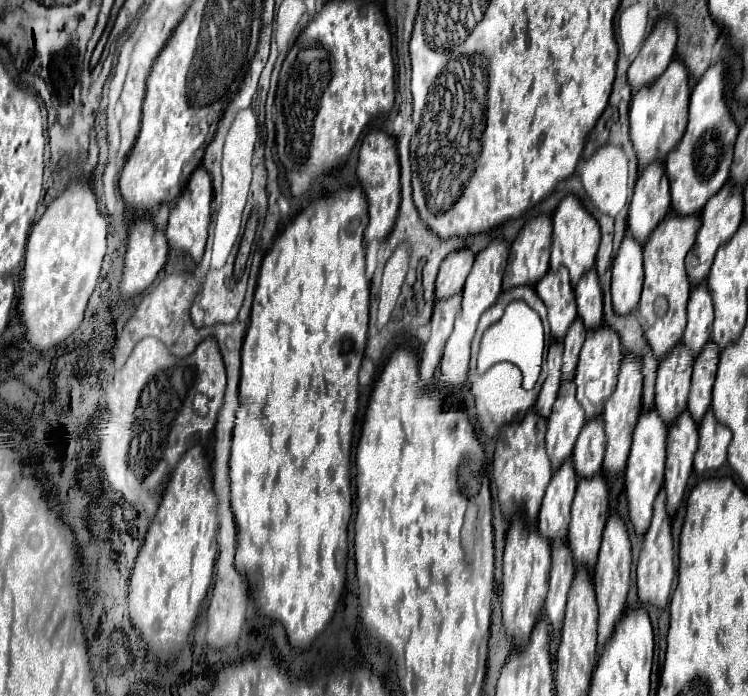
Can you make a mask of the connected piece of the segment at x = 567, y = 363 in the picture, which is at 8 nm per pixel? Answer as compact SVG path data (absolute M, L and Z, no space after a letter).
M577 317L571 323L571 327L569 327L567 335L565 335L565 341L563 341L563 345L565 345L565 351L563 351L563 367L561 367L563 379L573 379L573 375L575 375L577 357L579 357L579 351L583 347L585 333L587 333L587 329L581 323L581 317Z

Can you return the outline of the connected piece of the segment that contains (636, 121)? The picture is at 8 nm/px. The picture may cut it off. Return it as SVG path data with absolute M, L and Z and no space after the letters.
M673 59L661 77L657 77L647 87L641 87L633 95L629 121L631 121L631 141L639 157L639 167L649 165L651 161L663 161L667 153L677 145L681 133L685 133L687 105L689 105L687 69L679 59Z

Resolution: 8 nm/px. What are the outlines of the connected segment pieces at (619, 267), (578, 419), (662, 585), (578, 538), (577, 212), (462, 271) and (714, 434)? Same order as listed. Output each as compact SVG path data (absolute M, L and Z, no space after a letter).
M629 233L621 241L621 247L611 265L611 293L613 309L617 315L627 315L637 309L641 285L643 285L643 259L641 243Z
M565 381L559 387L557 401L547 419L547 451L553 463L553 469L561 465L563 459L571 457L573 445L581 427L585 425L585 413L575 399L575 383Z
M661 489L657 493L655 505L653 505L653 519L651 525L643 537L643 547L637 561L637 593L643 603L655 605L655 607L667 607L669 603L669 591L671 583L675 579L675 551L673 551L673 539L671 539L671 519L665 509L665 491Z
M601 473L593 475L593 479L579 479L575 501L571 505L571 523L569 523L569 547L573 551L575 563L585 565L587 569L593 569L597 561L597 551L601 543L601 531L605 527L605 519L609 513L609 499L607 499L607 481Z
M567 195L555 209L555 213L551 215L553 219L553 247L551 247L551 261L549 267L553 271L557 271L559 267L567 267L569 275L571 275L571 285L577 283L577 279L581 279L581 275L595 265L595 255L597 255L597 247L599 247L599 227L597 221L593 219L593 215L581 205L581 201L575 195Z
M469 249L451 251L439 267L439 275L437 275L437 283L435 283L435 297L443 299L443 297L451 297L455 293L461 293L463 283L473 267L473 261L475 261L475 255Z
M709 409L699 425L699 447L695 453L695 471L703 473L707 469L719 469L727 459L727 447L731 441L731 431L727 427L721 427L713 411Z

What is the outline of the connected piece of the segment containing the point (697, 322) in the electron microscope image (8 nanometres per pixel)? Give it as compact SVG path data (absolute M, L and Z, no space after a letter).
M703 281L701 285L691 289L687 307L687 327L683 333L683 343L695 353L695 357L711 337L711 323L713 323L711 291Z

